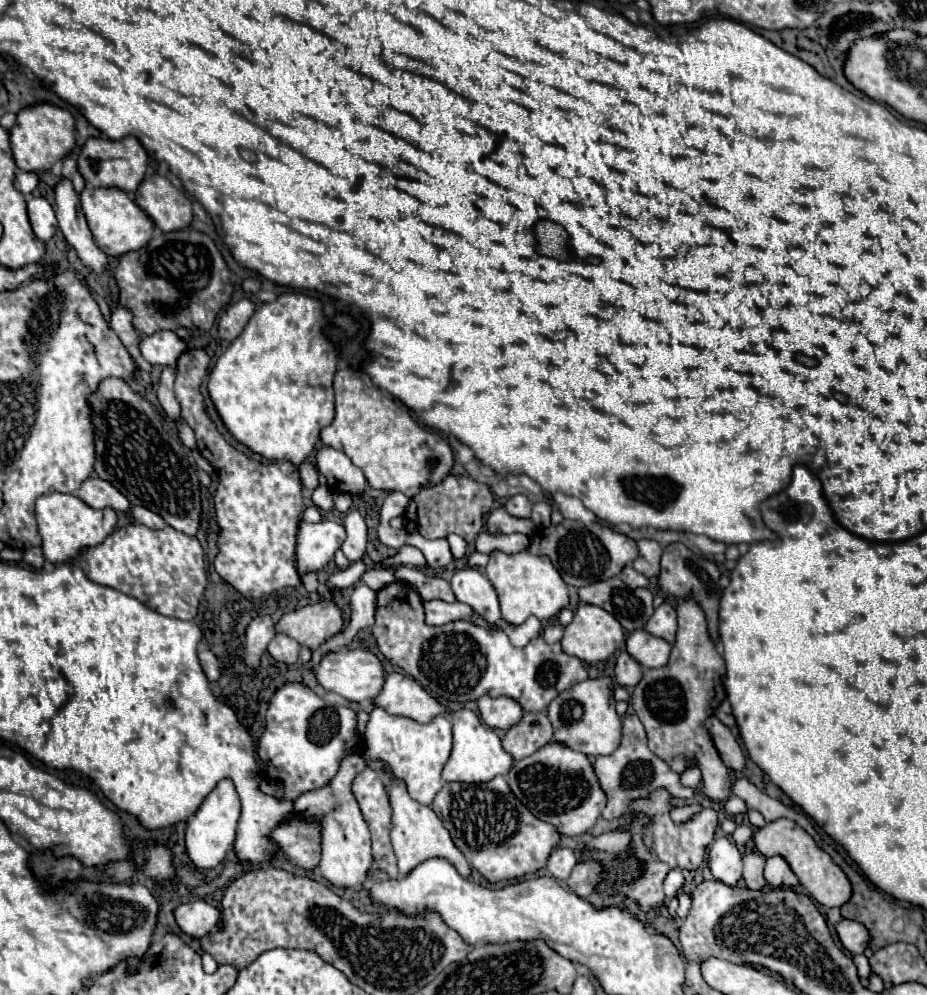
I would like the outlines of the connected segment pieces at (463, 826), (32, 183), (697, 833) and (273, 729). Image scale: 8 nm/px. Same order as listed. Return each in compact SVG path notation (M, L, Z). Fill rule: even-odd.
M496 776L482 784L448 782L436 794L432 810L436 810L468 862L492 884L538 872L546 866L548 854L560 840L560 834L552 824L532 816L530 810L510 792L504 776Z
M18 172L14 186L16 186L22 194L30 194L30 192L38 186L38 176L36 176L34 172Z
M656 790L656 794L650 794L648 798L640 798L640 800L632 802L630 810L636 816L632 820L632 824L628 826L632 832L632 846L636 848L636 858L644 862L644 872L636 882L622 886L622 892L628 894L632 900L636 900L644 912L648 912L650 908L660 906L664 900L662 882L664 882L668 870L700 868L700 864L704 862L706 846L714 838L714 830L718 826L718 812L714 808L704 808L690 822L674 824L668 816L670 796L666 790Z
M288 682L276 690L266 712L266 730L258 740L258 758L284 782L284 798L296 800L302 792L316 790L330 782L344 754L358 750L356 712L322 700L302 682Z

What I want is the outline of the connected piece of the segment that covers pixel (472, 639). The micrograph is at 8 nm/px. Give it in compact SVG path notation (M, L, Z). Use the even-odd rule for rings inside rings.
M394 582L392 586L384 586L378 590L378 606L376 606L376 622L372 626L372 634L376 636L380 652L396 666L400 666L406 674L416 678L430 694L434 694L440 700L446 702L468 702L478 700L480 696L488 694L492 698L508 696L516 700L524 712L542 712L548 708L548 704L562 694L564 690L572 688L574 684L588 678L588 672L584 670L582 662L576 656L568 656L562 652L560 642L546 644L542 636L530 640L524 648L516 648L510 644L504 630L490 626L482 628L466 620L454 620L444 626L428 626L424 624L424 610L422 600L418 594L404 582Z

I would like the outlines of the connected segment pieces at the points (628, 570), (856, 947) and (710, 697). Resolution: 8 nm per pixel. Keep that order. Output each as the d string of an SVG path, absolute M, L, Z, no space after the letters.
M630 564L624 566L624 570L620 572L618 578L620 578L622 582L626 582L628 586L632 586L632 588L636 588L636 586L644 586L644 588L648 588L648 586L650 586L650 580L648 580L644 574L636 572Z
M840 920L836 924L836 932L838 932L838 938L842 942L842 946L850 952L850 954L862 954L868 946L868 930L854 922L854 920Z
M688 596L676 606L678 634L670 652L670 660L662 668L644 670L642 680L632 692L632 706L646 728L650 750L662 758L674 772L684 772L688 760L694 762L704 776L704 794L712 800L724 802L730 796L728 768L722 764L710 734L704 730L704 720L712 708L718 708L726 698L720 676L724 674L724 660L716 650L710 634L706 614L700 604Z

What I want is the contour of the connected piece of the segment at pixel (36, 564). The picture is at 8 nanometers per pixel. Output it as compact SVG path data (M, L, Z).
M36 546L36 548L28 548L28 550L24 550L24 562L30 564L32 568L36 568L36 570L44 568L44 562L46 562L46 560L44 560L42 548Z

